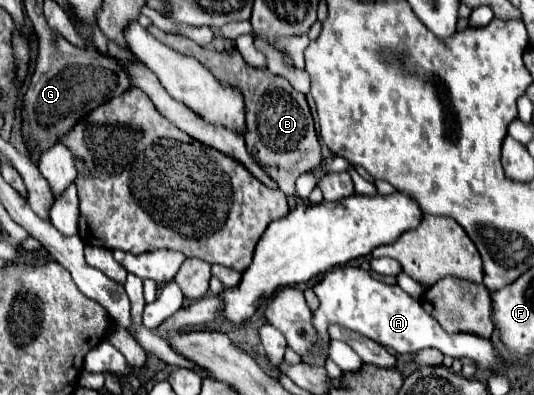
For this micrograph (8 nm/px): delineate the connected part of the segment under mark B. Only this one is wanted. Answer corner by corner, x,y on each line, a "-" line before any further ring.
154,24
146,28
156,40
162,44
170,46
172,50
192,56
198,62
202,62
220,82
226,82
230,86
240,88
246,100
246,126
248,132
244,134
246,148
250,156
260,164
260,168
278,184
278,188
286,196
294,196
294,182
300,174
316,168
324,158
320,150
320,140
314,130
314,118
310,114
310,106
306,102
306,94
298,92
292,88
292,84
282,78
272,74
266,68
254,68
244,62
240,52
228,50
228,52
216,52
216,50
206,50
192,42
190,38
176,36
176,34
166,34

